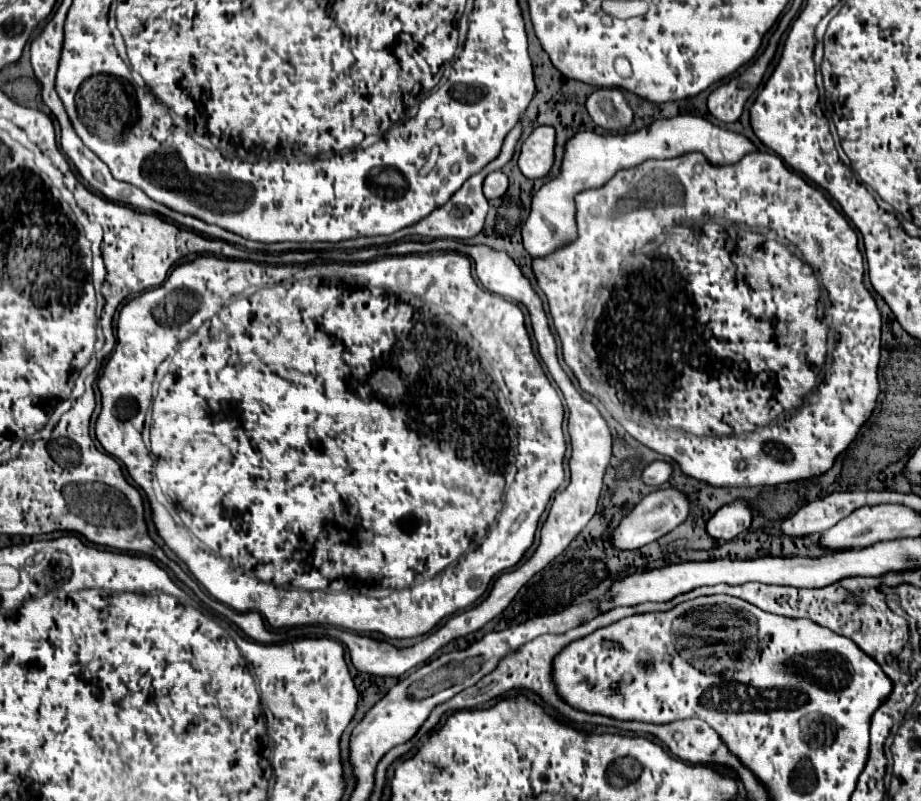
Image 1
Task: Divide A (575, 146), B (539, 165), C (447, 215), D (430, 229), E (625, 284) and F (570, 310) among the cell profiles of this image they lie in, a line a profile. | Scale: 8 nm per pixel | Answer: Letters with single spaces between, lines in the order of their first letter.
A
B
C D
E F

